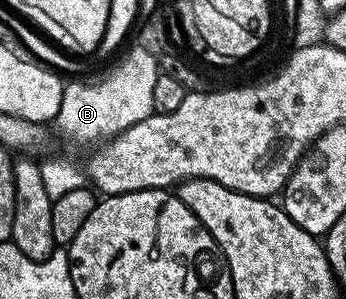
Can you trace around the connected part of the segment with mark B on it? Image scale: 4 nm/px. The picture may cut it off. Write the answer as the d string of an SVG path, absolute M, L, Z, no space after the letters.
M134 46L134 49L107 74L103 80L94 80L89 84L86 80L74 80L65 85L62 90L62 101L56 127L58 132L66 140L71 140L74 144L92 144L113 140L120 135L128 126L136 126L136 122L144 122L144 118L154 115L153 92L156 91L156 78L160 75L157 55L146 47Z

